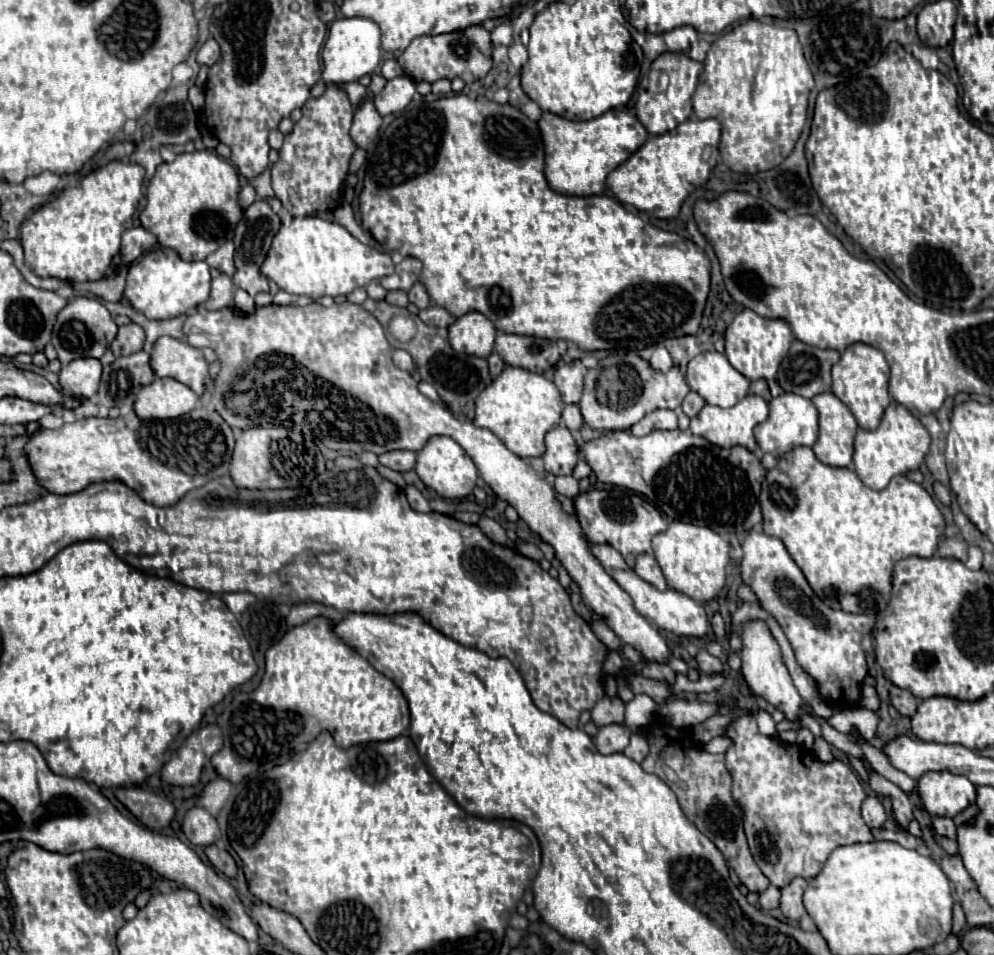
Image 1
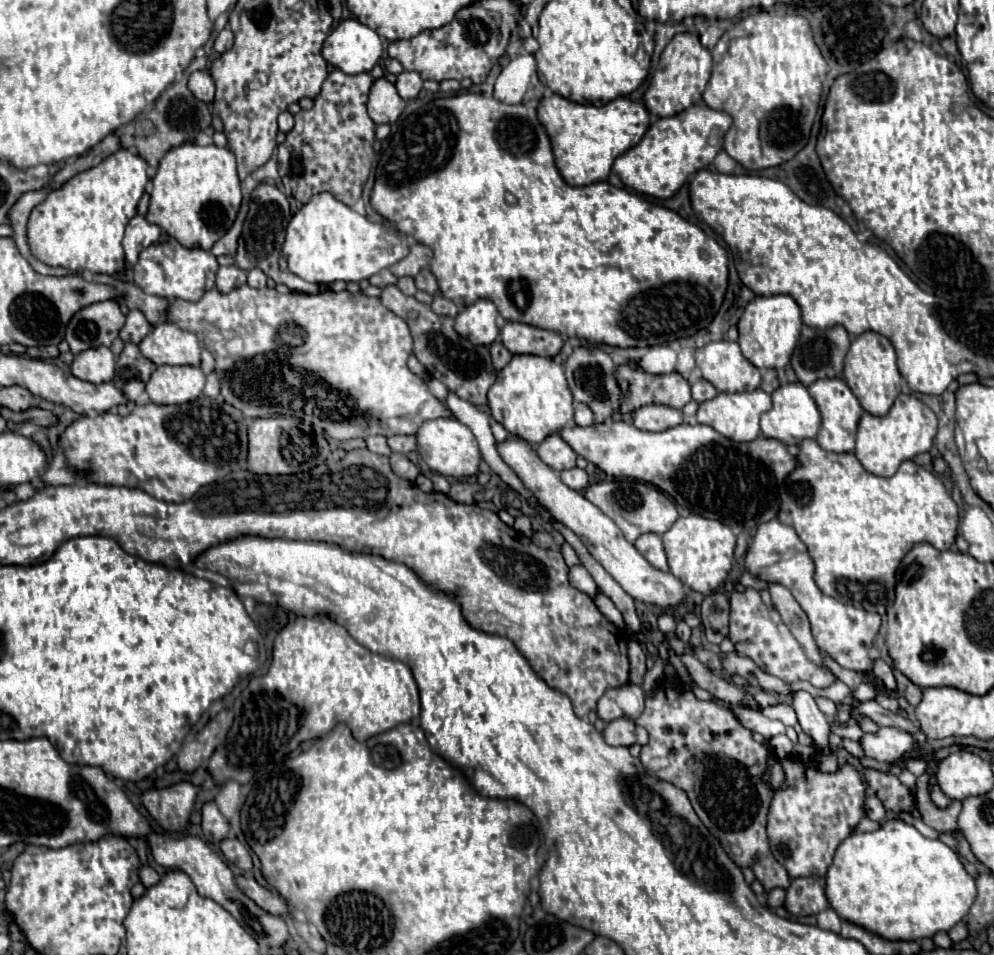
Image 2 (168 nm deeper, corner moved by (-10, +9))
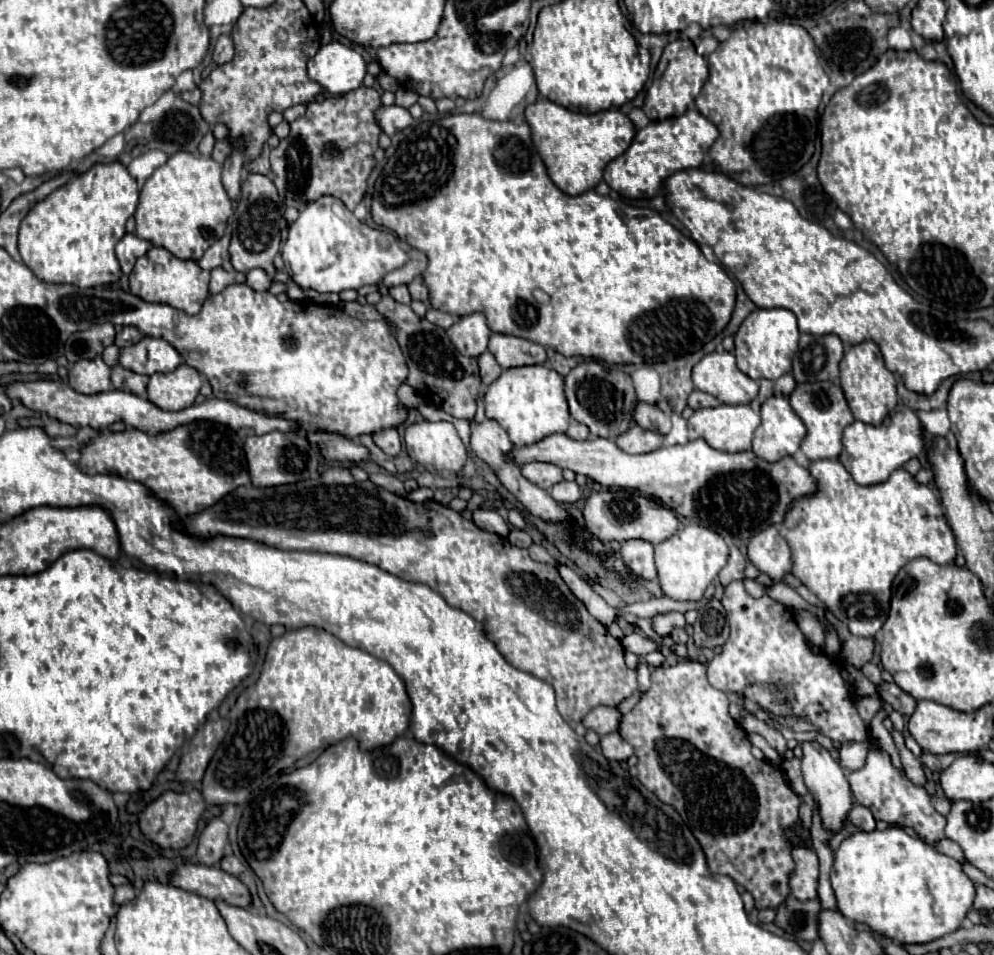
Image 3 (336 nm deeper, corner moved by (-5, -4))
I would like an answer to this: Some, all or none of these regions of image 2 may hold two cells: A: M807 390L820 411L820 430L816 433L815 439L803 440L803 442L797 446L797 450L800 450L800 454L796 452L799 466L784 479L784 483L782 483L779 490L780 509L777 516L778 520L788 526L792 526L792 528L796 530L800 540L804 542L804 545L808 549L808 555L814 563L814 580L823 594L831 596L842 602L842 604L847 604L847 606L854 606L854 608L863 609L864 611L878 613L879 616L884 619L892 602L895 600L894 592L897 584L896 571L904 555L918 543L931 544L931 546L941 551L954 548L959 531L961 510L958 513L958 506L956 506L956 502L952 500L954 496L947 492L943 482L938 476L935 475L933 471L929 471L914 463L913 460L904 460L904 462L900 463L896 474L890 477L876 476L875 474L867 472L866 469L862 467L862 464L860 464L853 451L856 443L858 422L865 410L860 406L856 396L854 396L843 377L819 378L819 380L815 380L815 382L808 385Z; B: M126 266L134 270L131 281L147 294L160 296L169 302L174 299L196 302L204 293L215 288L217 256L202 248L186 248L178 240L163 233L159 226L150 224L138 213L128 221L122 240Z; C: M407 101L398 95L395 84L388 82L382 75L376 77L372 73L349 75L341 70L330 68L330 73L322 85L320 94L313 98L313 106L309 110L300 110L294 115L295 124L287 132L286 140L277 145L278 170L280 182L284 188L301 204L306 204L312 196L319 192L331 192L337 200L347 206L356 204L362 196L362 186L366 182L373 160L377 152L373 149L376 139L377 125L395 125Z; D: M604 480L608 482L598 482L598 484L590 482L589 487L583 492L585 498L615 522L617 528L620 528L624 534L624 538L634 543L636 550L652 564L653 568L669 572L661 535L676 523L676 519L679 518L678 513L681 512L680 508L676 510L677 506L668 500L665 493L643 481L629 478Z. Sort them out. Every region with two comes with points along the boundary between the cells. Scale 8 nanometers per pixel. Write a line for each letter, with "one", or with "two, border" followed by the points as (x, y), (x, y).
A: two, border (815, 438), (815, 441), (825, 450), (852, 452)
B: two, border (162, 232), (157, 239), (137, 256), (135, 263), (130, 266)
C: two, border (376, 77), (368, 92), (366, 108), (369, 117), (377, 124)
D: two, border (660, 535), (648, 531), (642, 533), (634, 542)

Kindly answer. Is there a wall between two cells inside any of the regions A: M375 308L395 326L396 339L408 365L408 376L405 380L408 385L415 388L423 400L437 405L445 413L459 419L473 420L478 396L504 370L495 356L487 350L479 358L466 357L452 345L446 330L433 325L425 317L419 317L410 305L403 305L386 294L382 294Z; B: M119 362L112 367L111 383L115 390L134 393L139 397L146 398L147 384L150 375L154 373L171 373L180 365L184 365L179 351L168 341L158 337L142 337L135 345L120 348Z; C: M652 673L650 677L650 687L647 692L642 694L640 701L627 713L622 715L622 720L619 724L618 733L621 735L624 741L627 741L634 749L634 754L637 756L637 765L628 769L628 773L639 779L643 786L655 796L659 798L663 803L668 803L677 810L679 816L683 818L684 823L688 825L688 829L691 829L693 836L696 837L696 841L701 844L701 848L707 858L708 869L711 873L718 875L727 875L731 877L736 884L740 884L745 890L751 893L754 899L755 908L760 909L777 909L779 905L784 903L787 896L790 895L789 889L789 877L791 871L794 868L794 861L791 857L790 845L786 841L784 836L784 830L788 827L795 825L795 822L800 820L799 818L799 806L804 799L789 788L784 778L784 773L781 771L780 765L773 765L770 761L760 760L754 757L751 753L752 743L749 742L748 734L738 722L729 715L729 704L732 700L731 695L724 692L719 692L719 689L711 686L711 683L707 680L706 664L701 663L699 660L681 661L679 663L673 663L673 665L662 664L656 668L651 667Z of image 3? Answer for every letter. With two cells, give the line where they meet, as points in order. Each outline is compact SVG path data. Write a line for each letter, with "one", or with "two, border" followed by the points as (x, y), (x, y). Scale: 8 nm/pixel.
A: two, border (478, 358), (477, 366), (483, 388)
B: two, border (117, 364), (121, 364), (134, 372), (149, 376)
C: one

